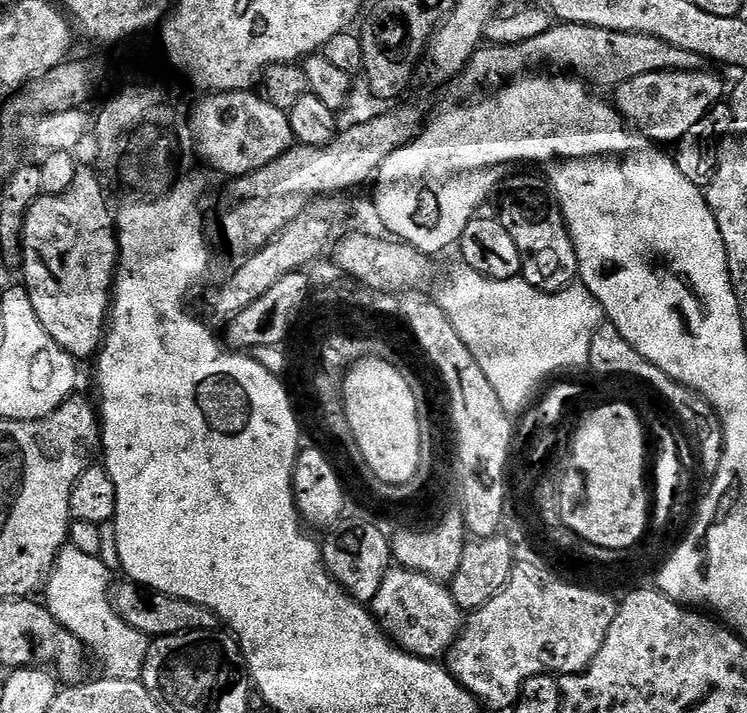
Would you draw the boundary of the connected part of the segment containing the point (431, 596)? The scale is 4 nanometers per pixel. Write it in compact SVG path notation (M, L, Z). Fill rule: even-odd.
M399 566L389 568L386 578L382 578L382 586L378 586L378 594L374 594L370 611L381 632L397 648L433 662L447 653L466 623L465 613L458 602L454 602L452 589L447 583Z

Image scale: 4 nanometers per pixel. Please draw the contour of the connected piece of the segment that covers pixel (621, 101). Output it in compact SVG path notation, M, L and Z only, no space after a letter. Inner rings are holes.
M709 70L699 72L651 72L615 89L615 107L621 117L645 140L657 146L675 145L711 108L721 103L724 84Z

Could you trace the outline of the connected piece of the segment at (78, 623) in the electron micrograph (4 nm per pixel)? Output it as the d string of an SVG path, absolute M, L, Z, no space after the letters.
M106 523L100 525L100 533L102 550L99 556L82 554L82 550L71 546L61 550L56 559L56 567L52 569L48 583L42 589L42 600L51 616L66 630L70 630L70 634L78 637L91 659L100 663L104 671L101 673L105 677L113 680L138 680L144 674L150 640L134 630L134 626L127 624L112 604L114 577L108 568L120 568L116 530L111 523Z

